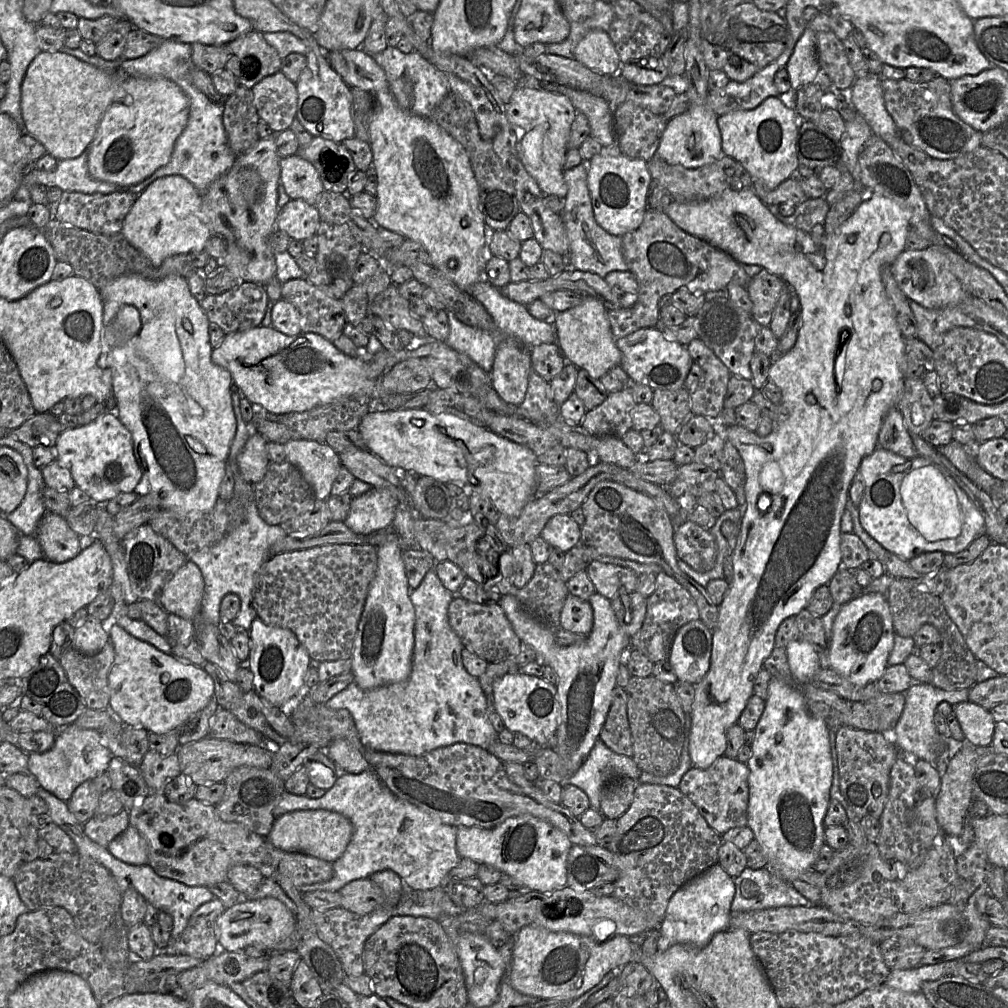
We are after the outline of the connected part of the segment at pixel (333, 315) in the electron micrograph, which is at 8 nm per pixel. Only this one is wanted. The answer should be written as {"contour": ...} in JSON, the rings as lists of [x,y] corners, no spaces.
{"contour":[[[306,278],[281,284],[282,298],[292,303],[302,319],[302,332],[315,333],[333,342],[347,323],[341,299],[331,297]]]}

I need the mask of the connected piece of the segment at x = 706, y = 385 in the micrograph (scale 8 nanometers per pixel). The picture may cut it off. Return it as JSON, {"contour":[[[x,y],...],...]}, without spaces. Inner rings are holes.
{"contour":[[[700,339],[686,345],[694,363],[703,370],[703,377],[695,391],[689,393],[691,415],[717,420],[723,410],[724,397],[729,378],[726,366]]]}

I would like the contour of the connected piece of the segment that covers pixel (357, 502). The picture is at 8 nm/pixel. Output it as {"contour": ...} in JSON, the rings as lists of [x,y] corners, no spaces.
{"contour":[[[372,487],[364,494],[352,497],[343,523],[357,534],[368,535],[392,526],[398,505],[390,491]]]}

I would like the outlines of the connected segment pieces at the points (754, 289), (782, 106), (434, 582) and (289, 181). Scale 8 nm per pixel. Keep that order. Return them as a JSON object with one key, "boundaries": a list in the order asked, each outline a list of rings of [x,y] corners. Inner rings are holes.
{"boundaries":[[[[762,269],[746,287],[752,302],[751,317],[762,327],[768,326],[774,307],[783,290],[789,286],[780,277]]],[[[768,97],[758,107],[752,110],[738,110],[718,116],[717,124],[721,134],[722,152],[742,164],[749,172],[752,180],[761,181],[769,190],[777,188],[783,181],[794,177],[798,167],[796,152],[797,114],[779,97]]],[[[434,567],[430,569],[421,584],[411,590],[409,595],[415,610],[415,642],[409,678],[373,689],[362,689],[353,681],[325,703],[332,710],[346,709],[350,712],[365,746],[375,751],[420,756],[455,743],[475,745],[487,750],[497,739],[498,732],[490,724],[487,715],[487,696],[478,678],[464,668],[461,656],[464,645],[449,624],[448,607],[455,595],[444,587]]],[[[294,154],[280,161],[280,181],[288,196],[302,199],[310,205],[316,202],[325,190],[315,167],[299,154]]]]}

